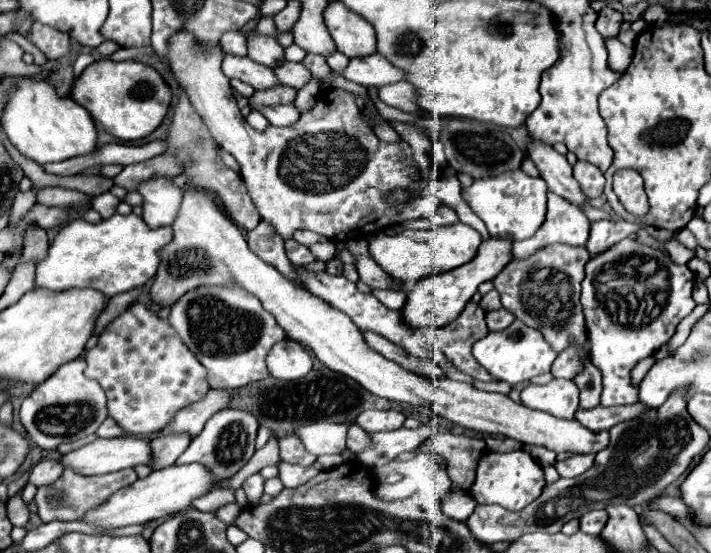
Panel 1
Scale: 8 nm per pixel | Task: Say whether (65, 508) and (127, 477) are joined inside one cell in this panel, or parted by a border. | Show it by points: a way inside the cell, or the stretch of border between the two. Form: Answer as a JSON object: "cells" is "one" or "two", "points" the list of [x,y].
{"cells":"one","points":[[94,487]]}

